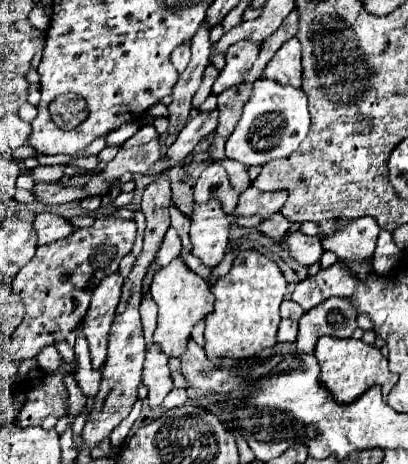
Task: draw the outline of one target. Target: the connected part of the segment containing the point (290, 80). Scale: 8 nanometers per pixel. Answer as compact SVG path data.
M297 38L287 40L267 62L263 76L283 86L301 86L301 44Z

